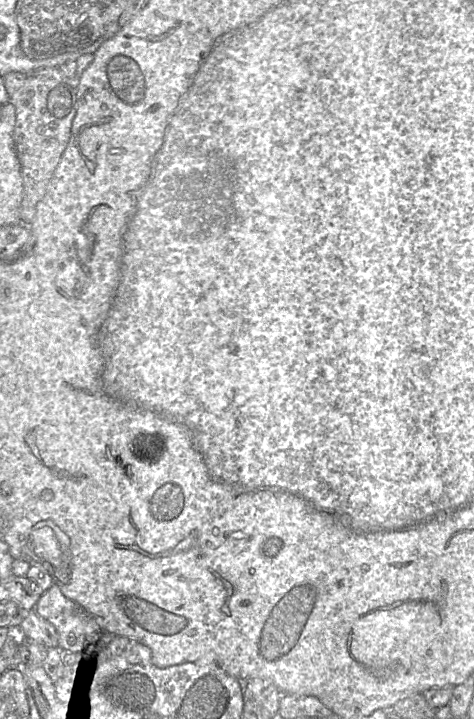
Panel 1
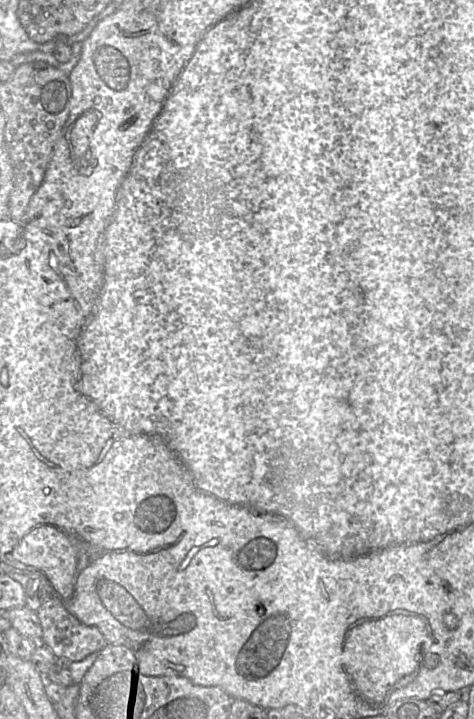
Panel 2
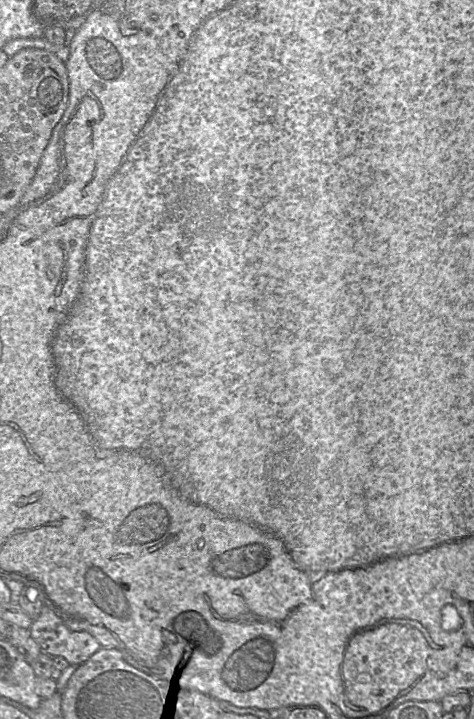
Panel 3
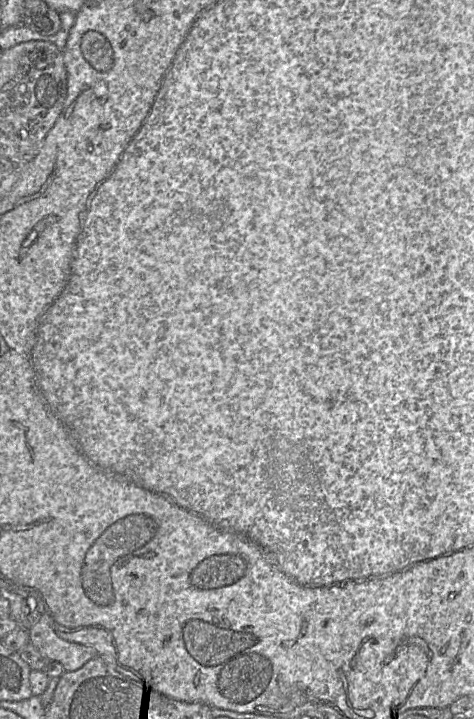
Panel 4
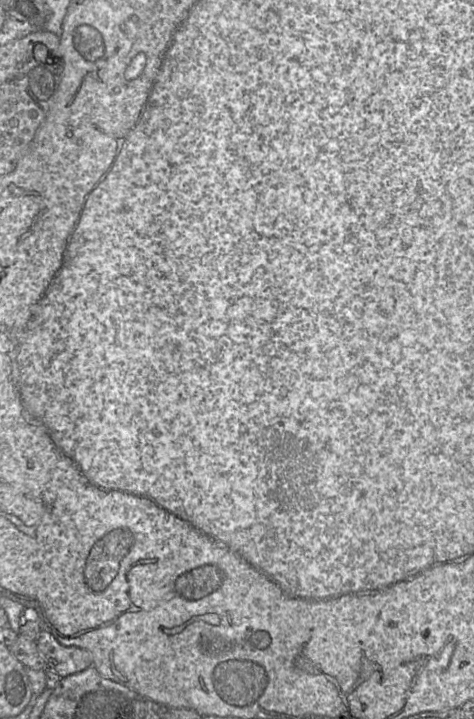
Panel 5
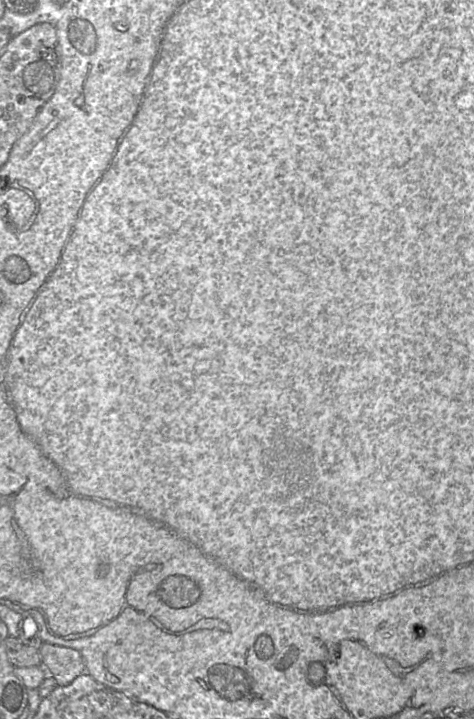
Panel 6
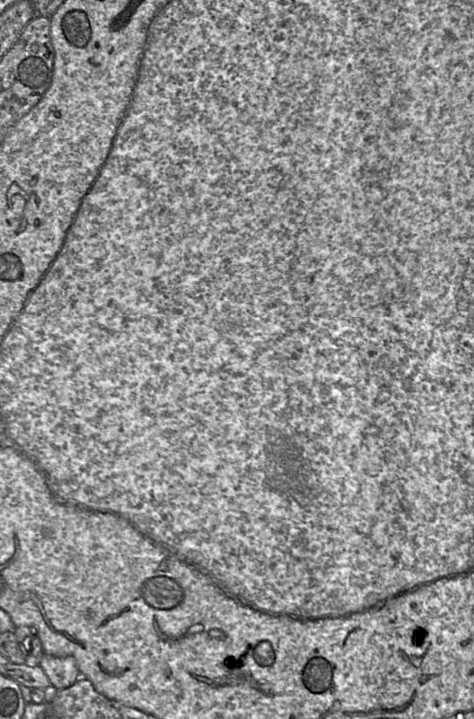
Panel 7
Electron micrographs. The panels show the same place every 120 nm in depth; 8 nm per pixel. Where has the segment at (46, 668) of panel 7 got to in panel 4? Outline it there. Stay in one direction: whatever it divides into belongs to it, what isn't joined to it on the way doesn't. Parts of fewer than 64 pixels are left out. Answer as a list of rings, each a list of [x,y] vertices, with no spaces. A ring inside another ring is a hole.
[[[43,613],[36,624],[29,630],[30,642],[47,657],[50,661],[57,661],[62,664],[65,671],[75,671],[80,669],[86,662],[97,656],[97,651],[89,645],[70,642],[59,637],[53,626],[49,614]]]

